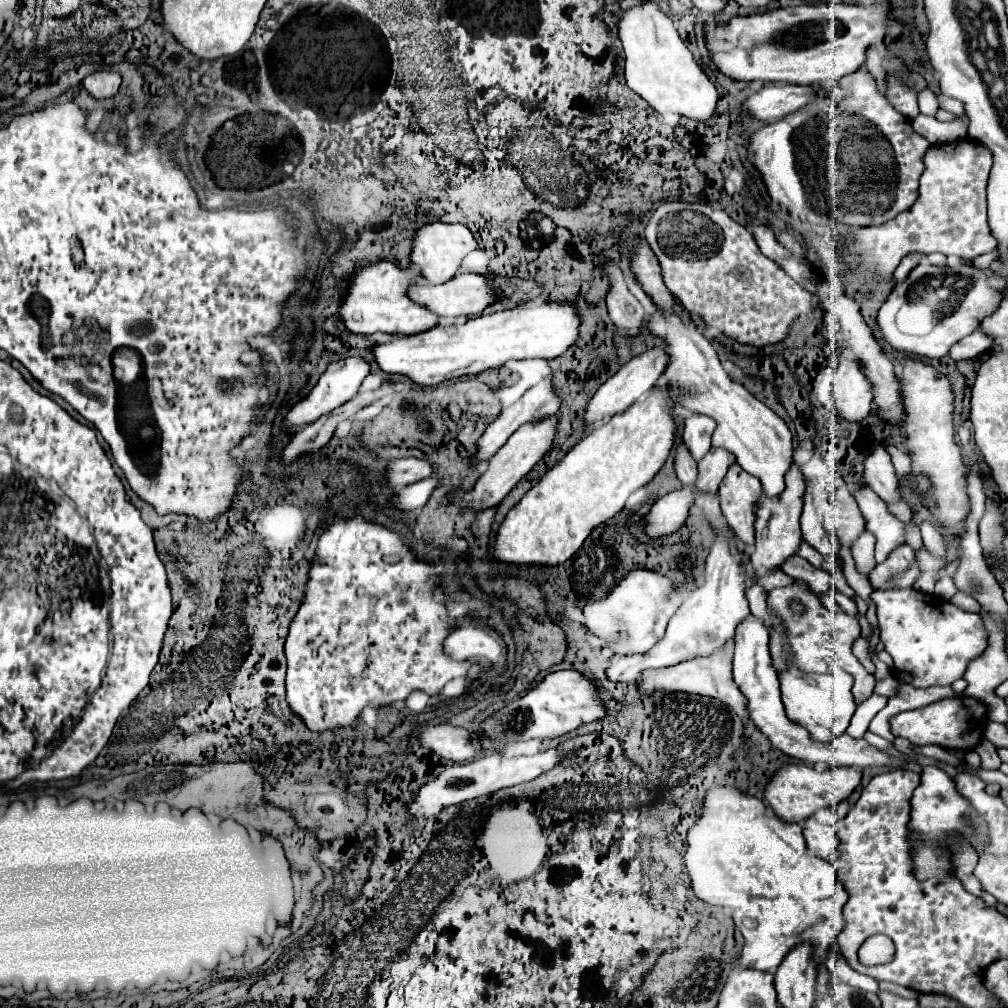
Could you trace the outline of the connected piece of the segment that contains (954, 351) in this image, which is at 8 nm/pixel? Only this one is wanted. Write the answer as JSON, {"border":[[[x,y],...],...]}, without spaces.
{"border":[[[974,330],[970,336],[962,338],[958,344],[954,344],[948,352],[948,358],[952,362],[958,362],[958,360],[970,360],[970,358],[976,358],[980,356],[982,352],[986,352],[988,348],[992,346],[992,338]]]}

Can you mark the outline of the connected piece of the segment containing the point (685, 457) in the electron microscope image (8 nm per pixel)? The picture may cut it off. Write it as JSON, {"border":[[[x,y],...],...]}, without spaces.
{"border":[[[680,442],[678,450],[676,450],[676,456],[674,456],[674,470],[676,470],[676,476],[680,478],[680,482],[684,484],[692,484],[696,480],[696,460],[686,452],[686,444]]]}

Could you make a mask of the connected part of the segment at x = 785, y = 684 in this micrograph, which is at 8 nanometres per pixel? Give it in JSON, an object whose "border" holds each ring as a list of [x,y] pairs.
{"border":[[[790,668],[782,672],[778,680],[780,680],[786,716],[792,722],[804,726],[818,742],[832,742],[836,736],[844,734],[856,710],[856,704],[850,692],[852,688],[850,674],[844,672],[844,680],[842,680],[840,676],[834,676],[834,674],[806,674],[806,672],[798,672],[796,668]]]}

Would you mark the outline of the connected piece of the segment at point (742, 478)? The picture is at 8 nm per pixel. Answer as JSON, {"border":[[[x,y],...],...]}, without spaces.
{"border":[[[738,462],[728,468],[728,474],[718,490],[722,514],[726,516],[730,528],[734,528],[738,538],[748,542],[750,546],[754,546],[754,506],[760,494],[760,480],[756,476],[750,476]]]}

